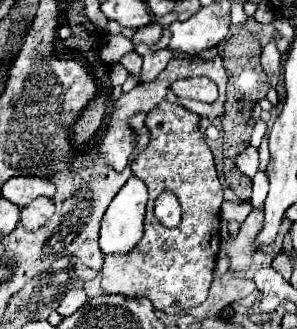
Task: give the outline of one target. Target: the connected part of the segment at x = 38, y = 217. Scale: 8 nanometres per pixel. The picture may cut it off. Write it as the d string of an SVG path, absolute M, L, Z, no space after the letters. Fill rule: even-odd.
M37 197L31 205L21 209L21 225L29 231L39 229L43 223L49 221L49 217L55 213L55 205L47 197Z

